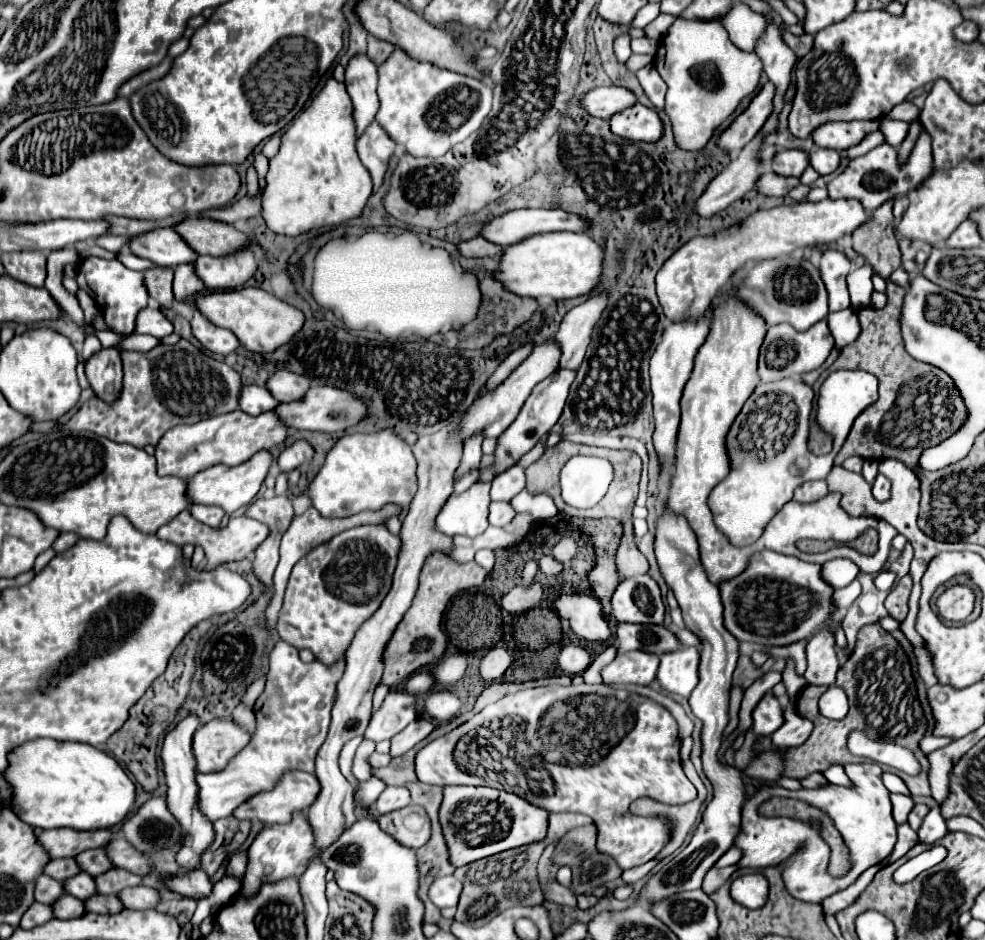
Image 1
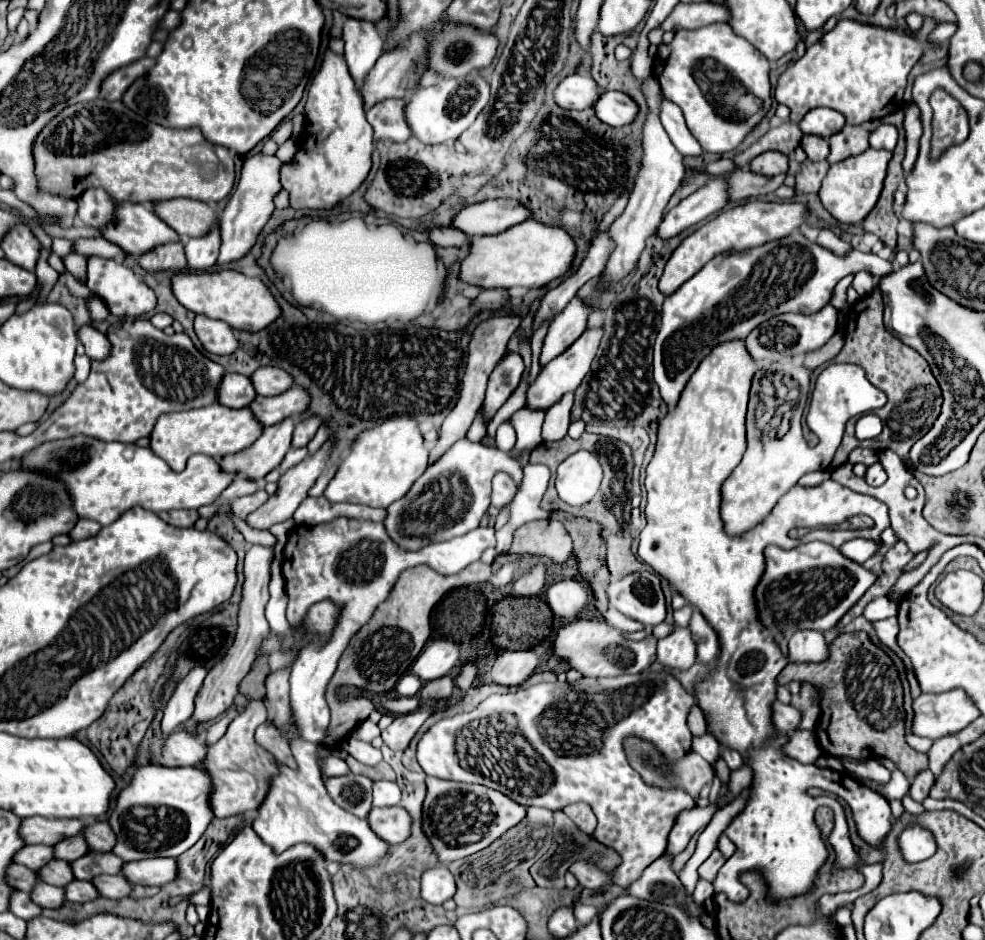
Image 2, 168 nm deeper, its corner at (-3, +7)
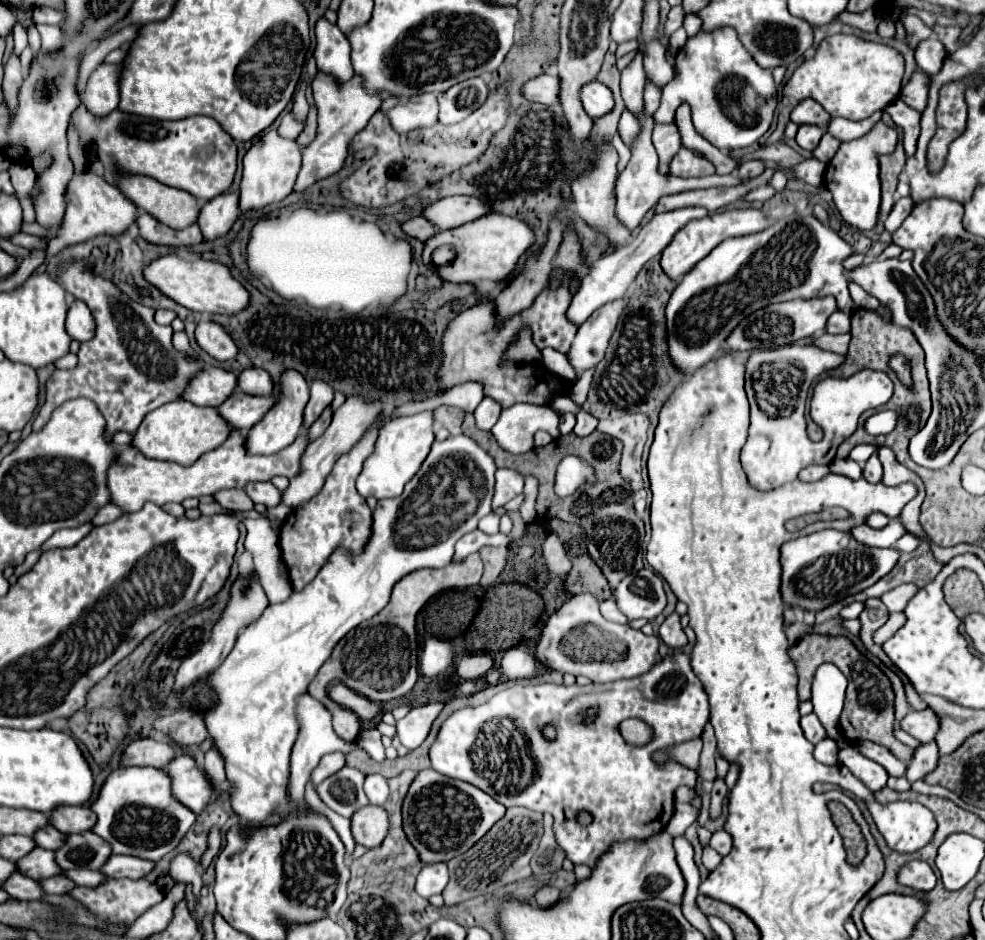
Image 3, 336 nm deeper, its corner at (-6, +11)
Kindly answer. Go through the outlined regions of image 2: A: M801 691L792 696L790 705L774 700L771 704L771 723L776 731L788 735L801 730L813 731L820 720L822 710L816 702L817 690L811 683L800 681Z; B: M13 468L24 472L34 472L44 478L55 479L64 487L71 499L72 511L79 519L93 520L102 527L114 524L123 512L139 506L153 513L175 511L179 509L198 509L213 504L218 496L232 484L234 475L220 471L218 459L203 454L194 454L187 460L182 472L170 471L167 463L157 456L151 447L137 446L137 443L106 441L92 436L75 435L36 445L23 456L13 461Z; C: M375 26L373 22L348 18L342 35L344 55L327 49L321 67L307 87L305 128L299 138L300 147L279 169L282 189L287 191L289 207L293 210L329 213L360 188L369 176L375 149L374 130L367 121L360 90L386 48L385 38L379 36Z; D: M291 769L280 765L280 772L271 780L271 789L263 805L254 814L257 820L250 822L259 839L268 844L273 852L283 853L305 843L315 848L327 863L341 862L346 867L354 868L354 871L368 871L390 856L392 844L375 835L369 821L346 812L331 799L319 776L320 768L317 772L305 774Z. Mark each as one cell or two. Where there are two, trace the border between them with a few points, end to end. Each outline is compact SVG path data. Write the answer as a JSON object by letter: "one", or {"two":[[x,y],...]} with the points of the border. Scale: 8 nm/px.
{"A":{"two":[[789,705],[799,714],[798,728]]},"B":"one","C":{"two":[[344,55],[343,58],[348,73],[359,90]]},"D":"one"}

